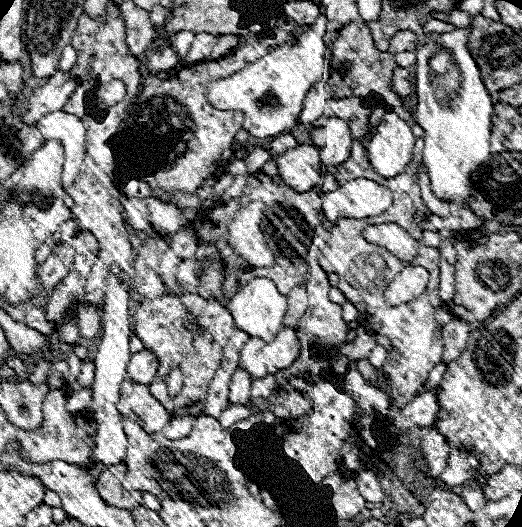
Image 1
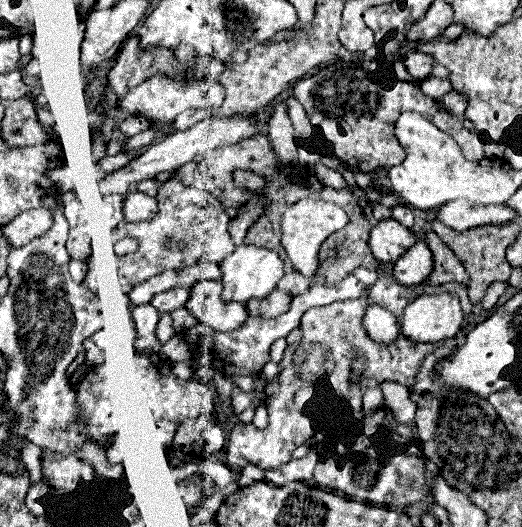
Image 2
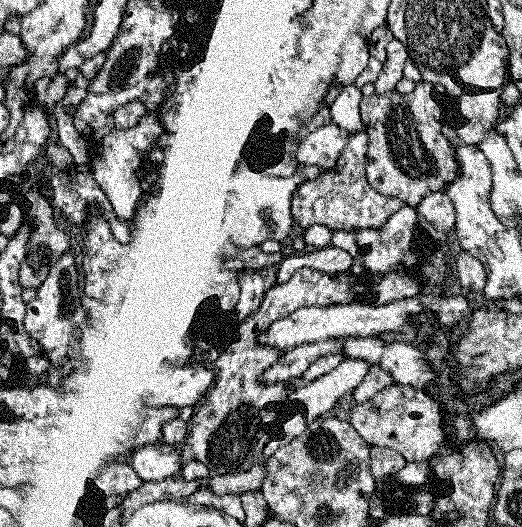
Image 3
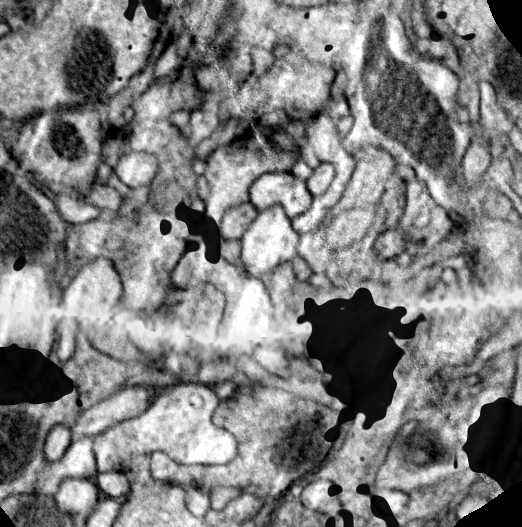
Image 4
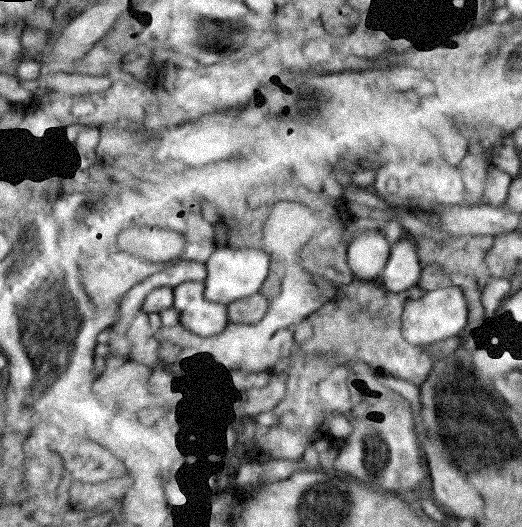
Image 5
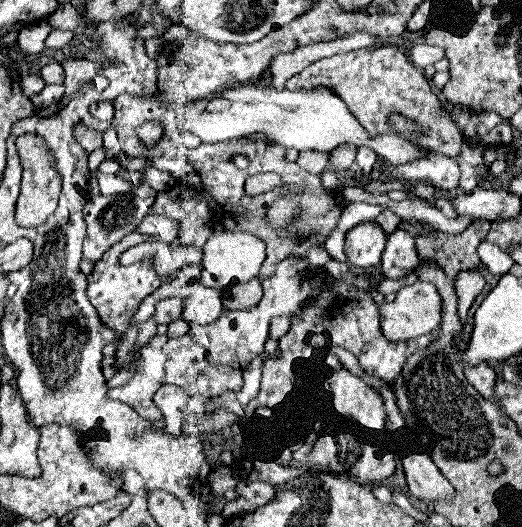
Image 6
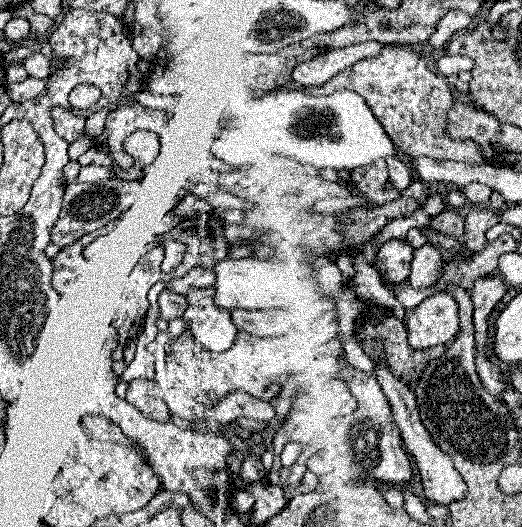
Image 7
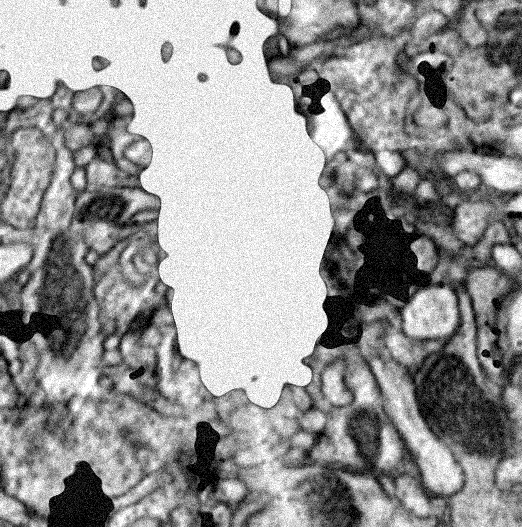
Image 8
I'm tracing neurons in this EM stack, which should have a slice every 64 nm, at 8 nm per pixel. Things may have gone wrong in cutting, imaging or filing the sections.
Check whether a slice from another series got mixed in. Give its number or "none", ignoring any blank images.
3

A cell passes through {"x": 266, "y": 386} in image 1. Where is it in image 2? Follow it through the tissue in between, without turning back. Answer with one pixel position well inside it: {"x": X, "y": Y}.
{"x": 182, "y": 321}

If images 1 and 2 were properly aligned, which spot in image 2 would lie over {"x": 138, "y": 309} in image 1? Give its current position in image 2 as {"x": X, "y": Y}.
{"x": 184, "y": 172}

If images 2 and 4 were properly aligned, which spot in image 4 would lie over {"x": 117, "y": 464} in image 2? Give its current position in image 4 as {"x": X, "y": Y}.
{"x": 259, "y": 30}

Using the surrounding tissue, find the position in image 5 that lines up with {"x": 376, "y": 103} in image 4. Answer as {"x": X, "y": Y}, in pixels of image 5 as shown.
{"x": 70, "y": 337}

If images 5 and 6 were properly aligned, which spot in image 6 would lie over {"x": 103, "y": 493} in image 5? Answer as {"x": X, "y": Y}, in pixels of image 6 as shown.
{"x": 89, "y": 515}

